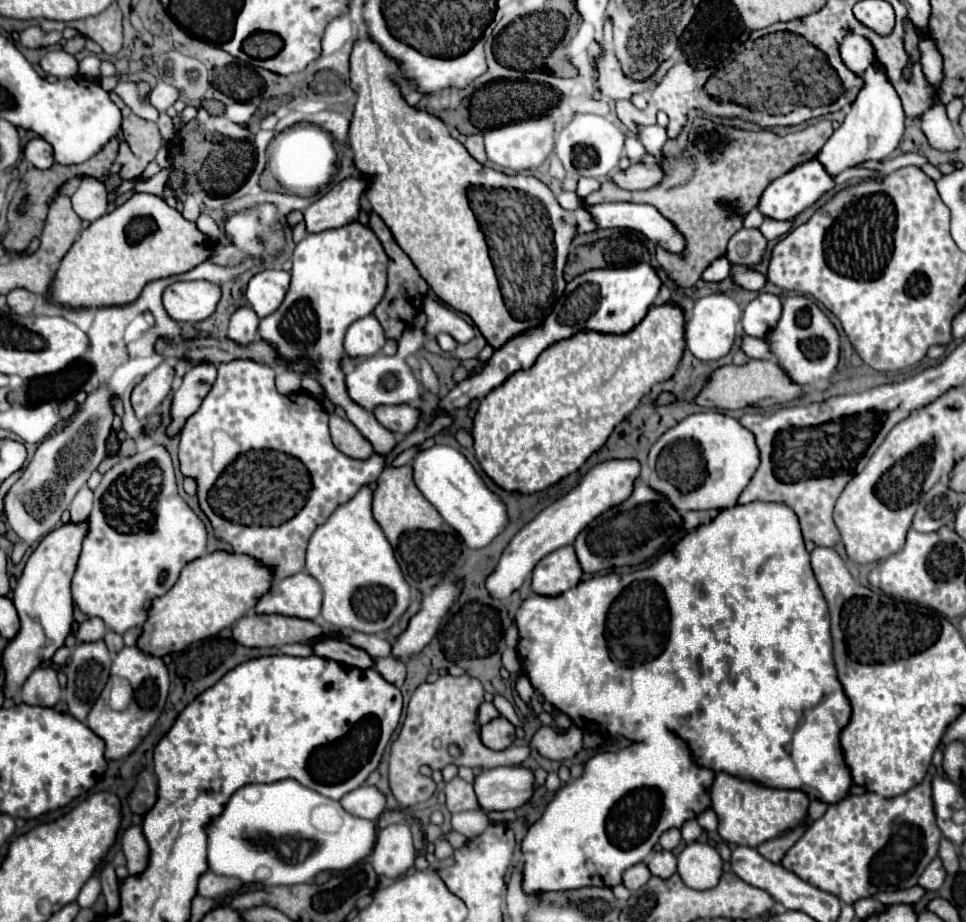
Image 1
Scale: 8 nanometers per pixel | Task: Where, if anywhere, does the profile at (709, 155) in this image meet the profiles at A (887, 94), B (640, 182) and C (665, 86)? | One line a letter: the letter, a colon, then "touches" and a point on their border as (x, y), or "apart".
A: touches (825, 143)
B: touches (642, 189)
C: touches (816, 119)

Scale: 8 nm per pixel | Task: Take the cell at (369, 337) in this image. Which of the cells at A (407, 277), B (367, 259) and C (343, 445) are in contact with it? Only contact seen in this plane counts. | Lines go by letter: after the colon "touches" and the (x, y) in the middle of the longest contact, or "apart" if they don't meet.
A: touches (380, 324)
B: touches (348, 327)
C: apart

